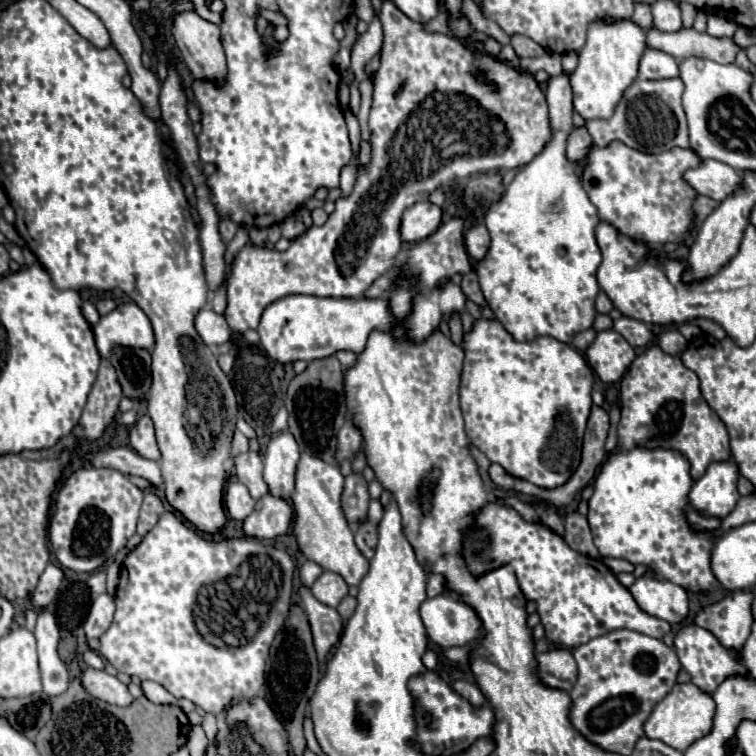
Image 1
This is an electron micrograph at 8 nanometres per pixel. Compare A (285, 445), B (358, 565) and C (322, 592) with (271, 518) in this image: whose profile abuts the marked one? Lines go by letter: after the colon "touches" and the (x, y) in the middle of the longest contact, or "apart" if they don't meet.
A: touches (279, 496)
B: touches (294, 514)
C: apart

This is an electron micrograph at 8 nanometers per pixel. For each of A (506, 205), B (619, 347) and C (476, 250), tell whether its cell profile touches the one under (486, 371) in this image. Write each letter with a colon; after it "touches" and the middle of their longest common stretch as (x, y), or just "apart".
A: touches (530, 339)
B: touches (588, 364)
C: apart

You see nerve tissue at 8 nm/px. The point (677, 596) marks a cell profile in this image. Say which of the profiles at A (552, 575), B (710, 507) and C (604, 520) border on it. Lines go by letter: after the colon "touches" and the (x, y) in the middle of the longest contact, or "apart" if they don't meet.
A: touches (645, 610)
B: apart
C: touches (670, 581)

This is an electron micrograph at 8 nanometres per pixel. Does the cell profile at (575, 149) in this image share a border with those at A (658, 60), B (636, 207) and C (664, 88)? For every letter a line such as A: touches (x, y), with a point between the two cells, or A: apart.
A: apart
B: touches (588, 153)
C: touches (589, 133)

